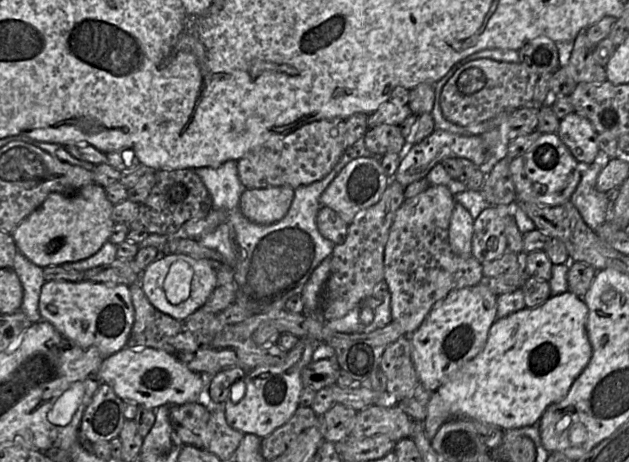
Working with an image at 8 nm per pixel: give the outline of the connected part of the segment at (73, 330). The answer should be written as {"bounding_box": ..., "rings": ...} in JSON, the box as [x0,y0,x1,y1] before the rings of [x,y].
{"bounding_box":[39,281,134,357],"rings":[[[46,281],[39,296],[41,319],[50,323],[67,340],[81,348],[96,348],[109,357],[124,347],[134,322],[129,286],[96,282]]]}

